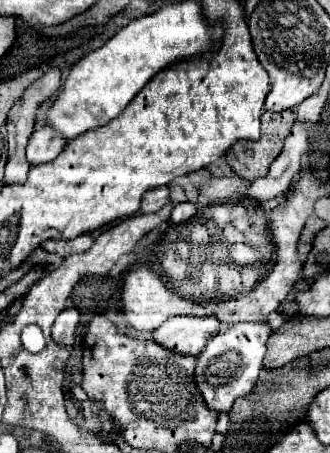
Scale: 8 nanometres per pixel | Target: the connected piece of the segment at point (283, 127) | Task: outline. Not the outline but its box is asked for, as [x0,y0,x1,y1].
[226,113,294,181]

